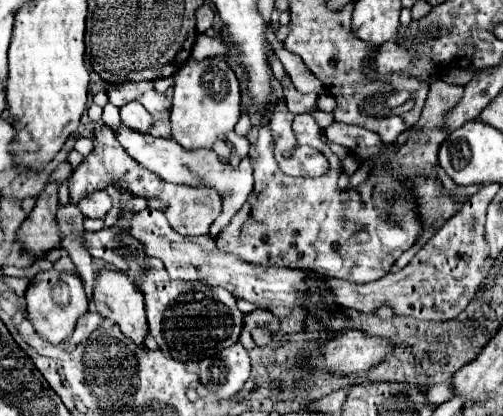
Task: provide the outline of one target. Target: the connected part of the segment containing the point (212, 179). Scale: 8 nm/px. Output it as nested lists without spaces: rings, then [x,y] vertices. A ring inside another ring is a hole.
[[[123,124],[117,128],[111,128],[113,134],[117,136],[119,144],[125,148],[125,152],[137,160],[141,166],[145,166],[147,170],[155,172],[159,178],[173,182],[173,184],[189,184],[189,186],[211,186],[215,188],[219,194],[223,194],[225,190],[231,190],[231,196],[223,200],[223,212],[219,214],[217,222],[213,222],[211,226],[211,236],[217,238],[219,230],[223,230],[225,224],[231,222],[233,214],[247,202],[251,190],[253,190],[253,166],[251,166],[251,158],[243,158],[239,162],[239,166],[231,166],[231,164],[221,164],[217,154],[213,150],[185,150],[183,146],[179,146],[175,140],[161,140],[161,138],[153,138],[151,134],[137,134],[137,130],[129,130],[129,126],[125,128]]]

